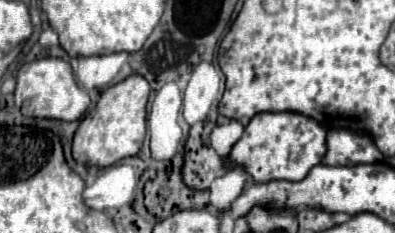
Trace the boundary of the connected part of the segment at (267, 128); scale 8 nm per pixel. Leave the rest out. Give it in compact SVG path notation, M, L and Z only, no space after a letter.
M296 112L256 114L244 128L242 138L232 146L228 160L242 164L254 182L302 180L310 168L322 162L326 154L326 130L308 116Z

